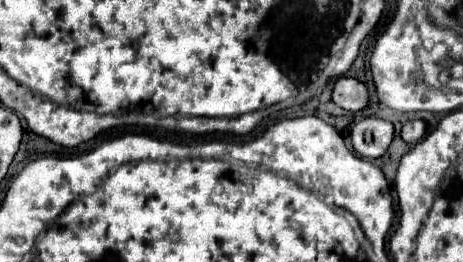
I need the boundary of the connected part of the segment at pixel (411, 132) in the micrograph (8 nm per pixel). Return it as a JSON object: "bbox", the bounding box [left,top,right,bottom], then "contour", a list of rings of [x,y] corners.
{"bbox":[400,120,426,144],"contour":[[[408,120],[408,122],[404,122],[402,132],[400,132],[402,140],[408,142],[408,144],[418,142],[424,136],[424,128],[426,128],[426,124],[422,120]]]}

